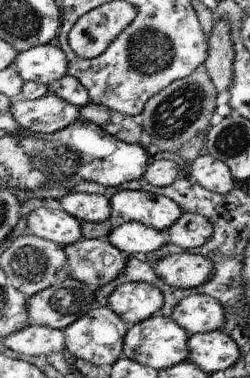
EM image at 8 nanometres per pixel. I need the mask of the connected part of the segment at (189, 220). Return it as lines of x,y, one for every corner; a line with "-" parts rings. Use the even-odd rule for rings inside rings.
183,212
171,227
168,227
170,242
188,251
202,246
212,234
213,226
201,214

